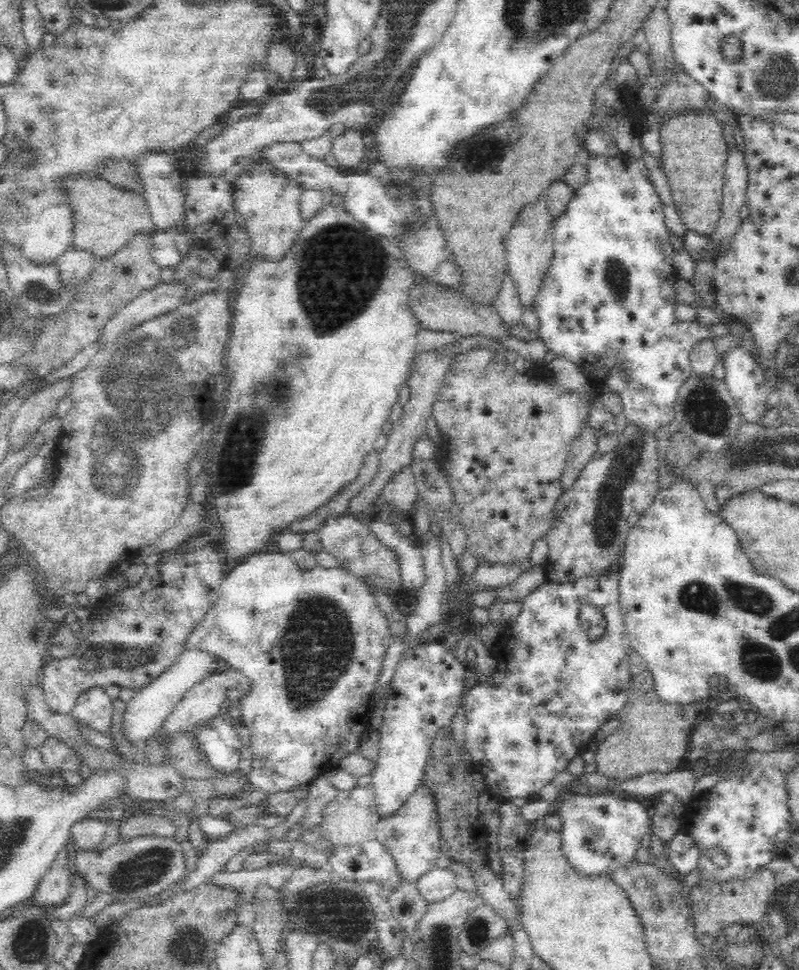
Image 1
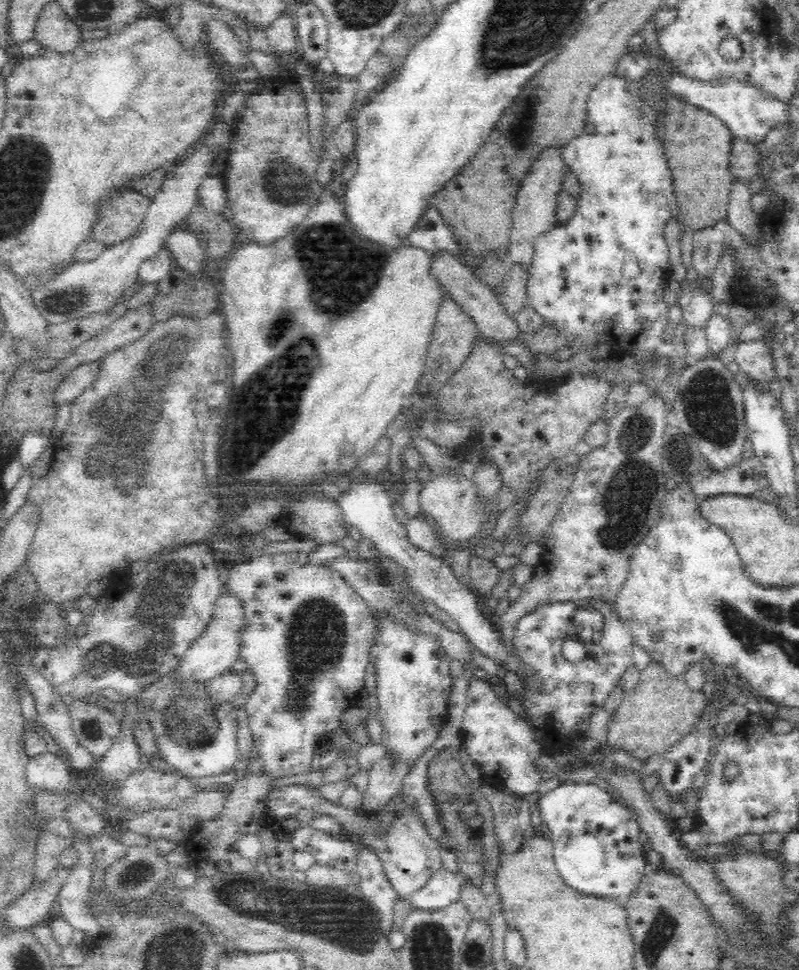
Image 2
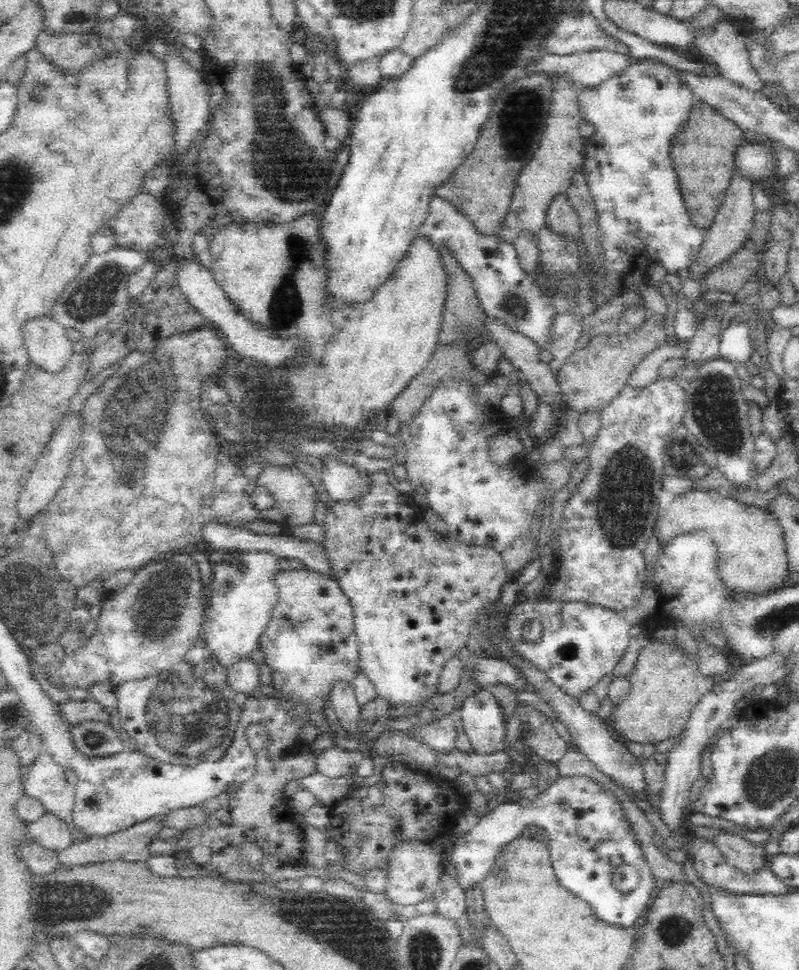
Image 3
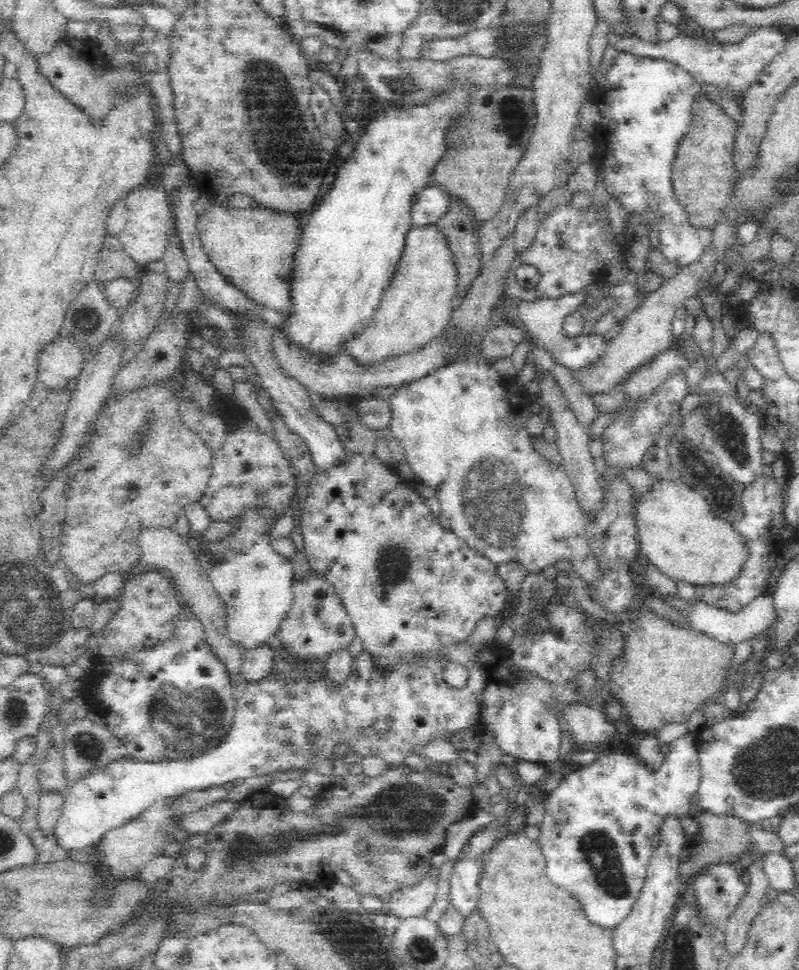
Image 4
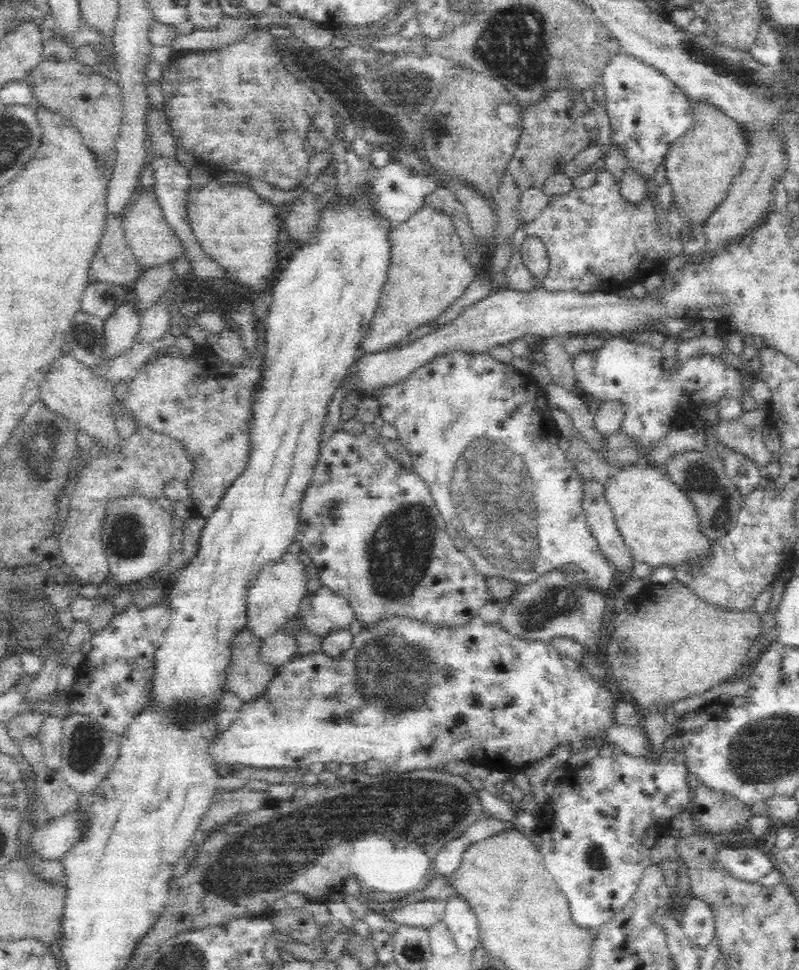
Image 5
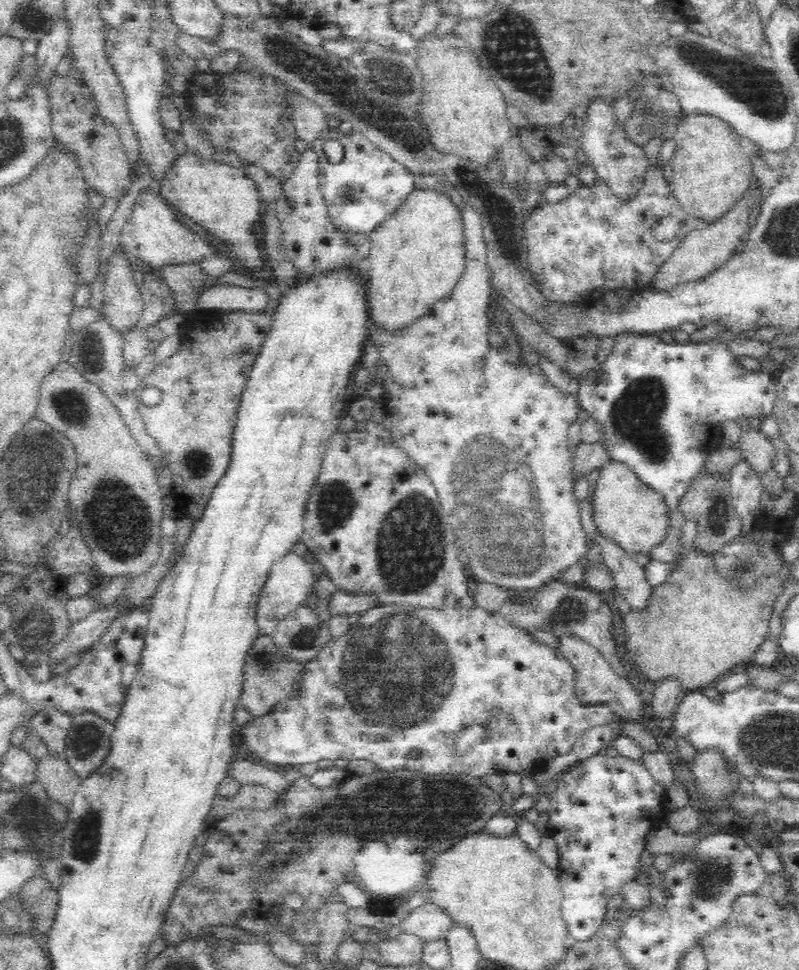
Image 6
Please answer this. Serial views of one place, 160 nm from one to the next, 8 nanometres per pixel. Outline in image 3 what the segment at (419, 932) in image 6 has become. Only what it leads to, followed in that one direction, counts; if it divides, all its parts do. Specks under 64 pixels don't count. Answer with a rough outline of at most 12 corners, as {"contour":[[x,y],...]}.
{"contour":[[436,844],[398,845],[386,899],[416,906],[440,882]]}

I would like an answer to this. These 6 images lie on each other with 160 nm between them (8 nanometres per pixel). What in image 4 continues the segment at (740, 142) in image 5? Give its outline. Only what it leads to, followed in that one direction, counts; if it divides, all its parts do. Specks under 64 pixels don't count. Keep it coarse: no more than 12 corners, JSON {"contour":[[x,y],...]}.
{"contour":[[701,92],[670,164],[693,228],[712,229],[737,174],[738,123]]}

